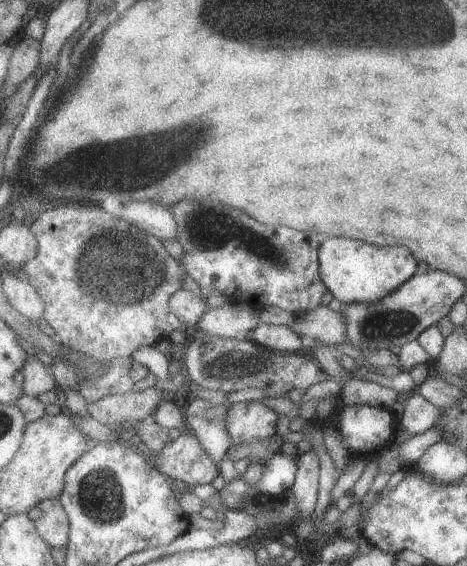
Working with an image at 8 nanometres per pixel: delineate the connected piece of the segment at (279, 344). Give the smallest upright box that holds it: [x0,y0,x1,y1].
[249,322,306,353]

